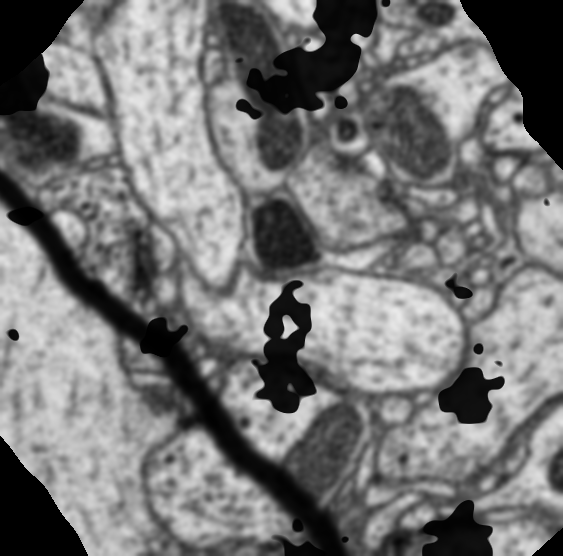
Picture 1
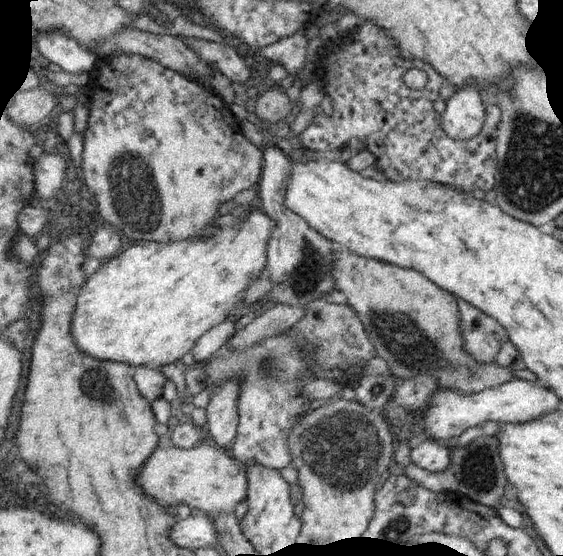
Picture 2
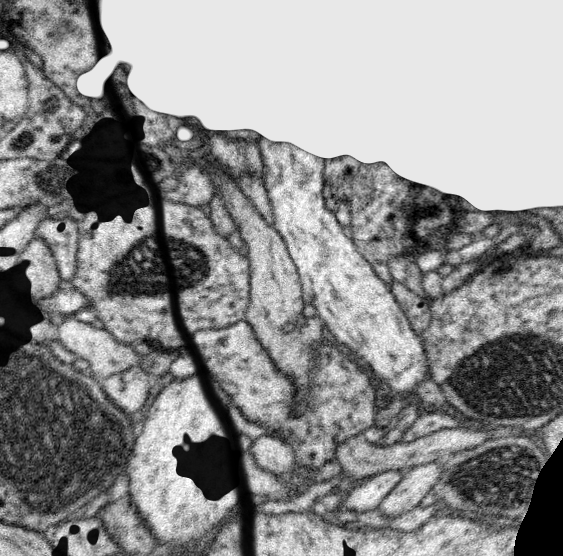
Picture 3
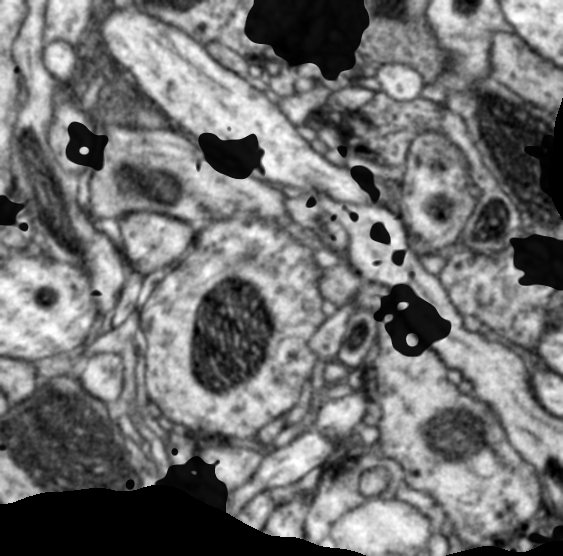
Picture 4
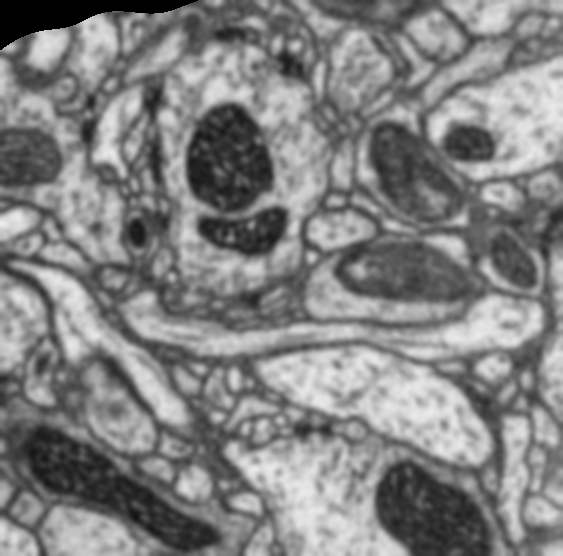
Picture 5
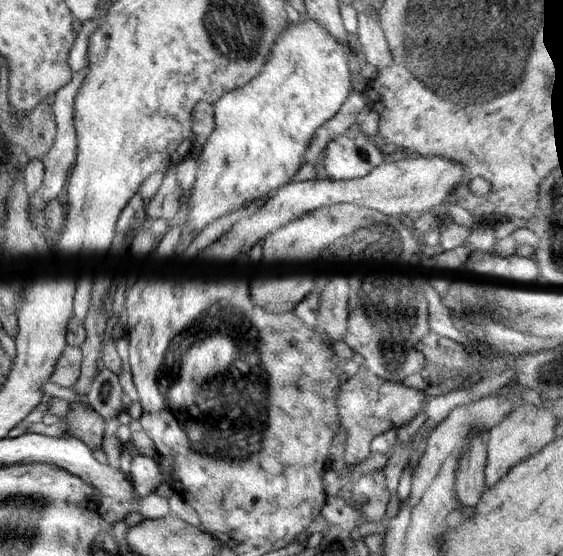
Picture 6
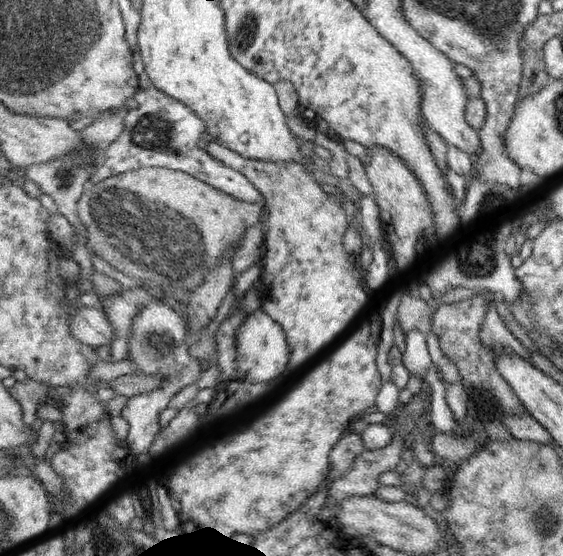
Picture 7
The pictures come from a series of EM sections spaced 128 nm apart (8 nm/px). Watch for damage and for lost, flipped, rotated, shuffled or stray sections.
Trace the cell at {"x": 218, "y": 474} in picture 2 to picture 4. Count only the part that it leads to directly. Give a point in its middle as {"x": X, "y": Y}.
{"x": 223, "y": 469}

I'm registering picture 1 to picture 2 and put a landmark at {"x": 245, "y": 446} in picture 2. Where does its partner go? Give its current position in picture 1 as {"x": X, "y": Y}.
{"x": 463, "y": 183}

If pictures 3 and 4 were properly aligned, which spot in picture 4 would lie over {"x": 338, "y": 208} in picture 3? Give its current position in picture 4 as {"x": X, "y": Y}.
{"x": 328, "y": 139}

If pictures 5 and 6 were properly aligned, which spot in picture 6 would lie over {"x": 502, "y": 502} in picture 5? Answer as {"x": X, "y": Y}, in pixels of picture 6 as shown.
{"x": 317, "y": 26}

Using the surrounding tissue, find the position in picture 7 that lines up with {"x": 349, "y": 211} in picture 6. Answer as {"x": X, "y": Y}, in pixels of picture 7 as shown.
{"x": 156, "y": 184}

